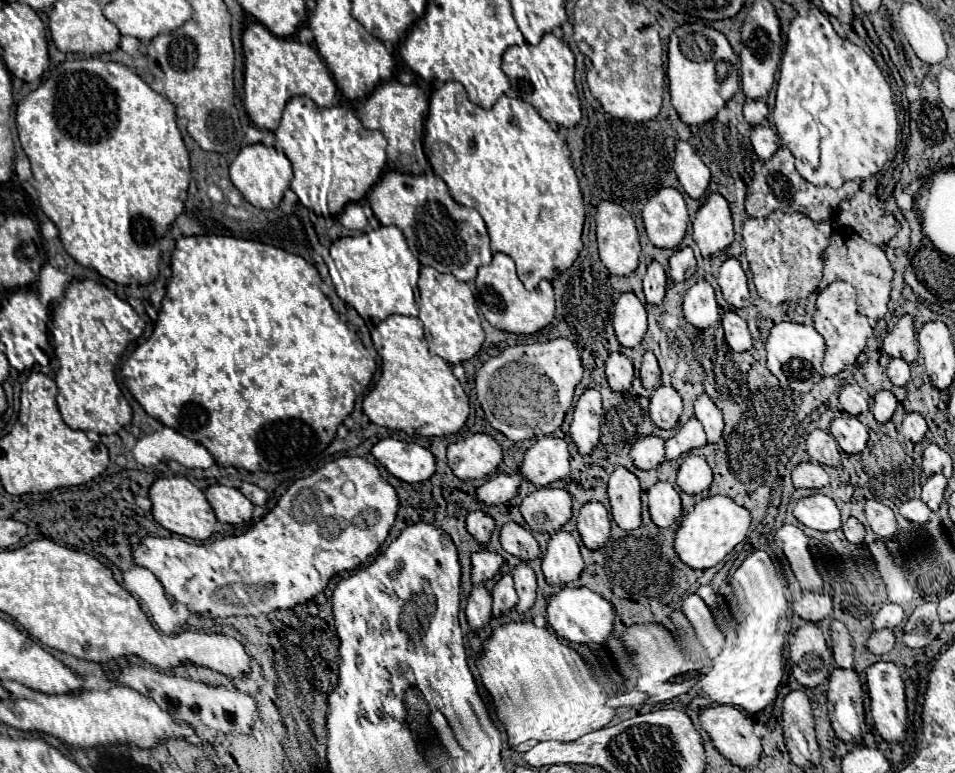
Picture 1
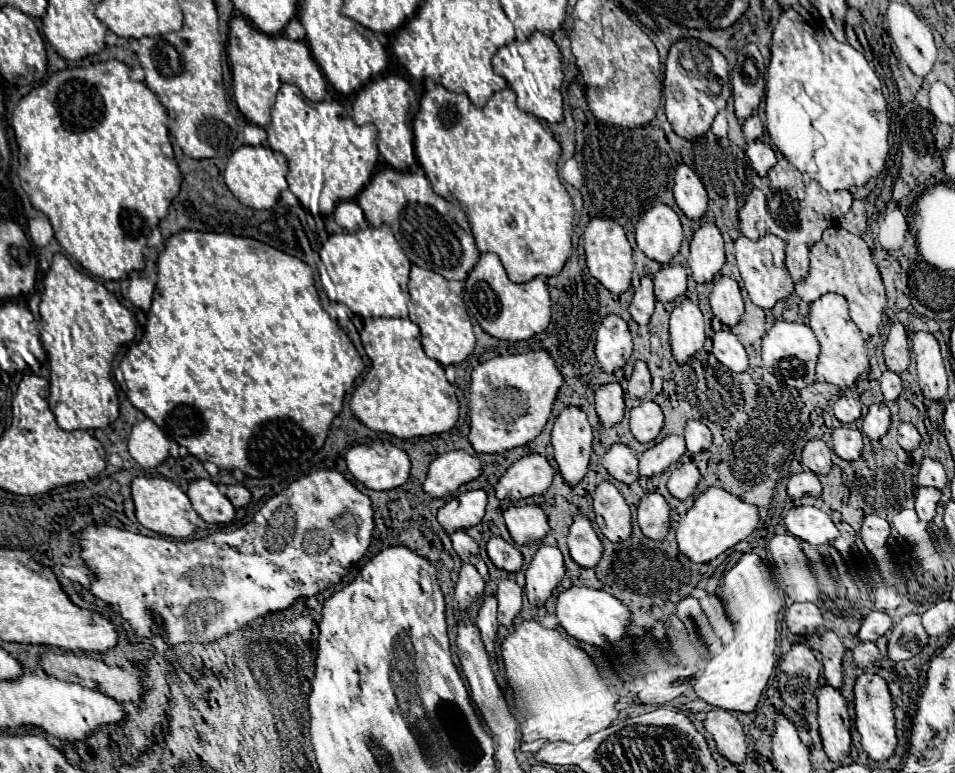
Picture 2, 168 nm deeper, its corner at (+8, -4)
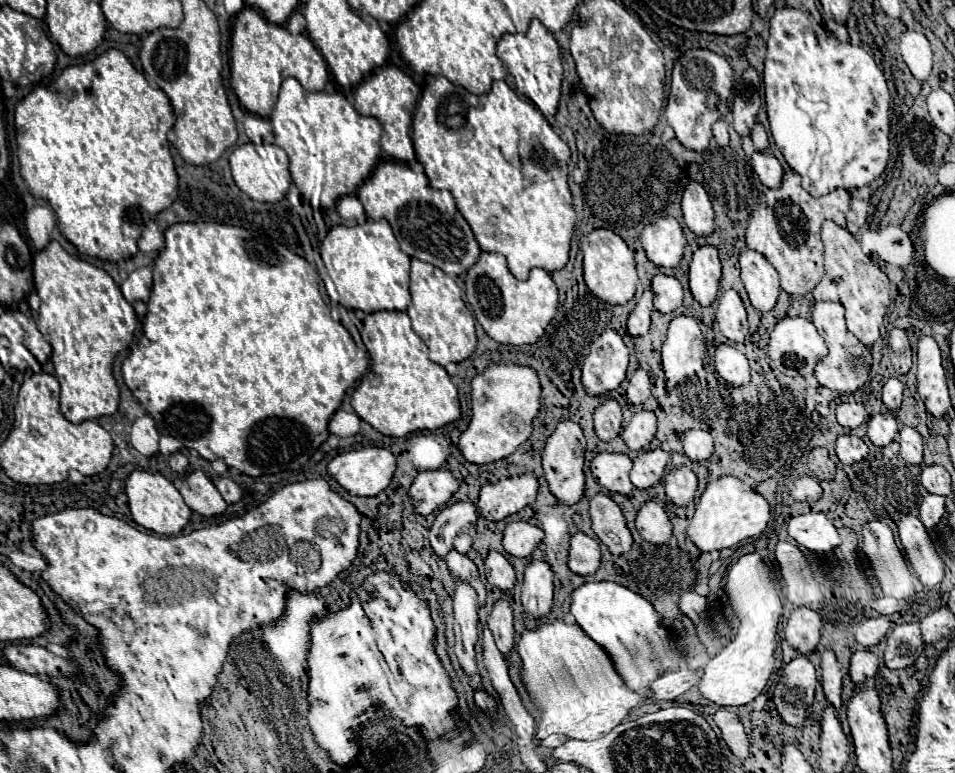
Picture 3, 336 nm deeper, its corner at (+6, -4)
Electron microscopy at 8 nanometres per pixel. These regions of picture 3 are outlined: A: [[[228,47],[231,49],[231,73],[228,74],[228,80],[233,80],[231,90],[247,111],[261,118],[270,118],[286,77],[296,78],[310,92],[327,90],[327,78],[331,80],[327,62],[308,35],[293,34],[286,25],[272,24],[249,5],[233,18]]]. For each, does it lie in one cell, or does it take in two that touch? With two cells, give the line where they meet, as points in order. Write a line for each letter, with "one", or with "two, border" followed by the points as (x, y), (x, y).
A: one

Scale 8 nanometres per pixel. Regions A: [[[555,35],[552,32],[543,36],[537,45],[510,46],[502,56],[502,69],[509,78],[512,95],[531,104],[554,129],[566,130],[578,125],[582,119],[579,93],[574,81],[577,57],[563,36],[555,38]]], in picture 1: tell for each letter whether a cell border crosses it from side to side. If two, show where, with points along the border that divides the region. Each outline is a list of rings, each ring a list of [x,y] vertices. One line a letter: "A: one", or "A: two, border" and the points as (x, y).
A: one

